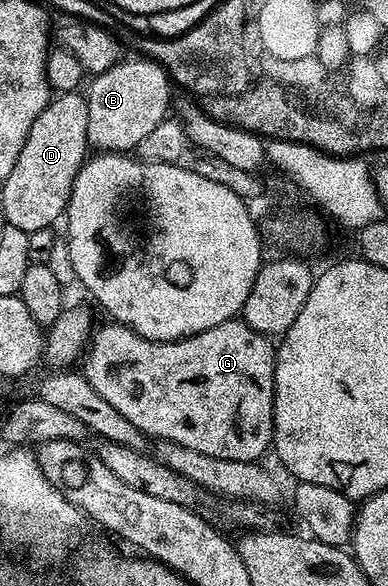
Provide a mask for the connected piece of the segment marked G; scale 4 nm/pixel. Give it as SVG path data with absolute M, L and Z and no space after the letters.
M240 318L224 320L219 322L219 326L211 326L211 330L203 330L185 340L168 342L143 338L138 332L128 328L126 324L108 323L102 328L100 325L89 341L89 347L83 357L83 365L85 364L83 375L95 390L95 394L99 394L99 398L103 398L104 401L111 402L111 406L115 406L115 410L119 410L119 414L123 414L123 418L127 418L127 422L131 422L131 426L135 426L142 434L153 440L173 442L179 446L185 446L187 450L198 451L199 454L209 454L211 458L227 458L235 462L247 462L248 460L257 462L262 459L260 456L265 451L267 453L270 451L273 442L273 374L277 361L275 344L270 337L251 330L251 326L247 326Z

